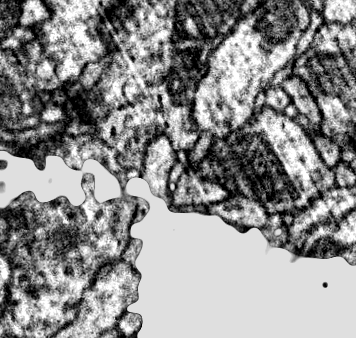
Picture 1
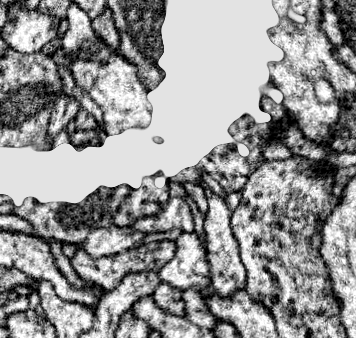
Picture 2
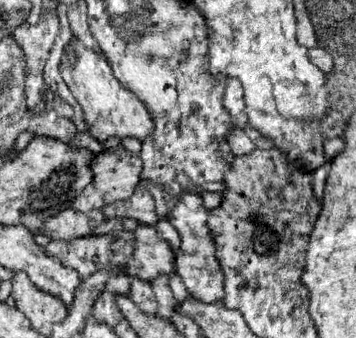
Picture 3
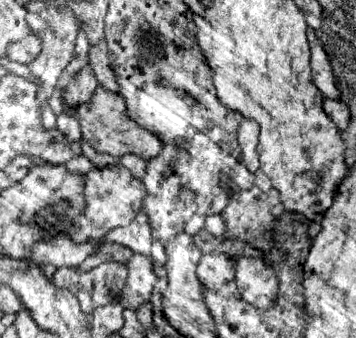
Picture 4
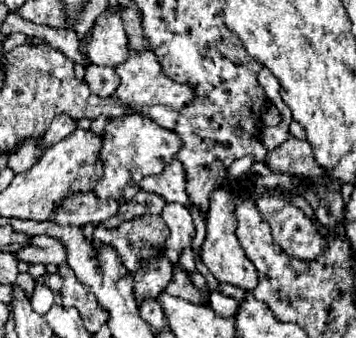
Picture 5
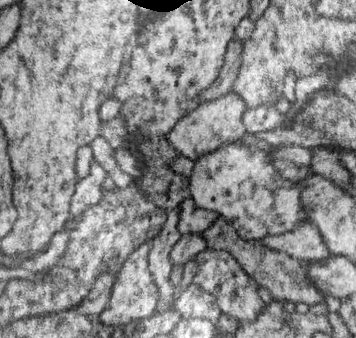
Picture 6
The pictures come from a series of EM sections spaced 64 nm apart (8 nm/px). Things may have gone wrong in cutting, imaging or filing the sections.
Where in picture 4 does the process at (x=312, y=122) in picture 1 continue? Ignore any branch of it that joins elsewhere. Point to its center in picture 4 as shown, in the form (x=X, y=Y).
(x=57, y=27)

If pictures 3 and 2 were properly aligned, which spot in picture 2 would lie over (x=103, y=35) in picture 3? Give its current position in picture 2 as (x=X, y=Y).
(x=128, y=51)

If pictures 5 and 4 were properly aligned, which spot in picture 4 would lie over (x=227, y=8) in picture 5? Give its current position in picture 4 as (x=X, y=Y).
(x=204, y=56)

